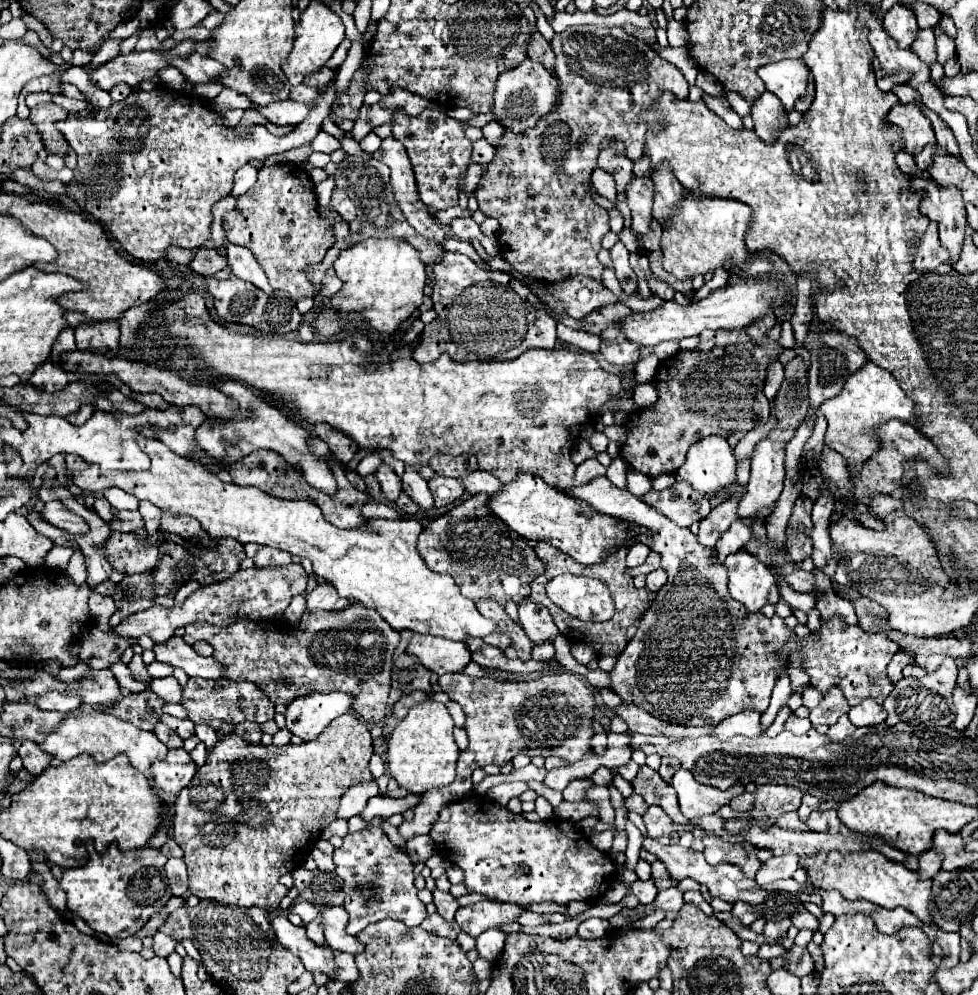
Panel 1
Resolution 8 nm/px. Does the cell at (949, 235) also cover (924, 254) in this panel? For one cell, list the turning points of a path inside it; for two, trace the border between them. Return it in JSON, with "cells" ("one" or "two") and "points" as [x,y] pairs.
{"cells":"two","points":[[931,221],[938,223],[939,241],[941,242],[941,245],[950,253],[950,262]]}

